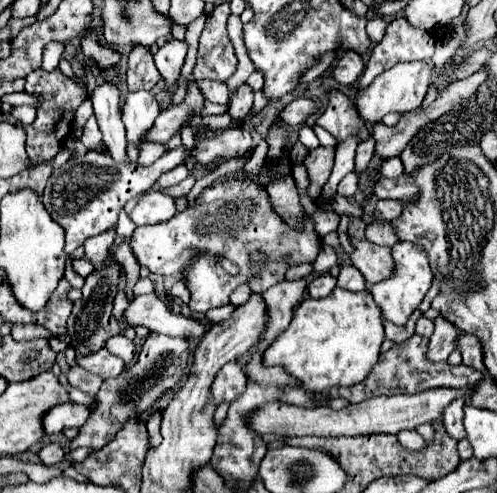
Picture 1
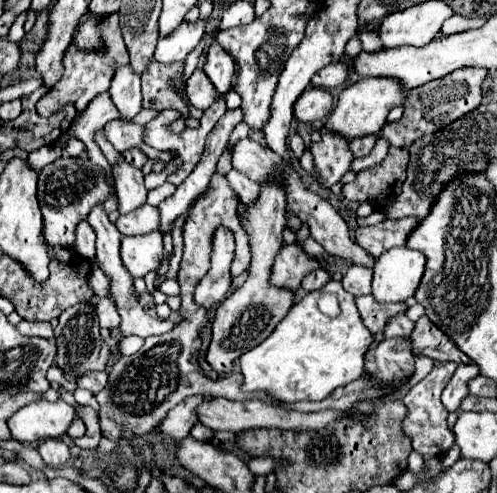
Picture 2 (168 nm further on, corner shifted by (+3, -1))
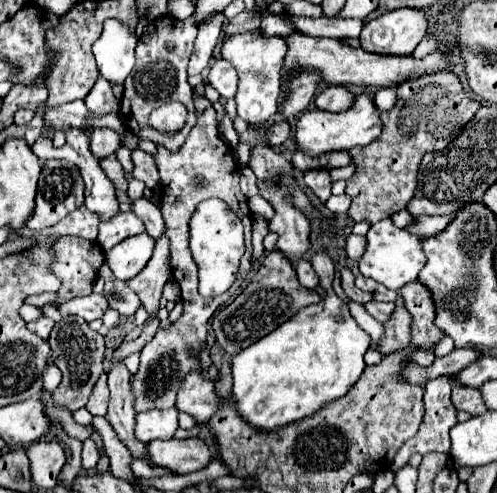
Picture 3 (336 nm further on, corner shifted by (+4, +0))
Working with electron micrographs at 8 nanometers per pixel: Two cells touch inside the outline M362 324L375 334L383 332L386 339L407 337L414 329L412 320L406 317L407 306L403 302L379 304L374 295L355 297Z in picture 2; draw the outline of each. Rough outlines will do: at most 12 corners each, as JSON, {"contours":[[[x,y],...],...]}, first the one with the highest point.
{"contours":[[[372,294],[355,297],[362,324],[384,332],[390,317],[407,311],[403,302],[379,304]],[[405,312],[390,317],[383,334],[386,339],[409,338],[413,321]]]}

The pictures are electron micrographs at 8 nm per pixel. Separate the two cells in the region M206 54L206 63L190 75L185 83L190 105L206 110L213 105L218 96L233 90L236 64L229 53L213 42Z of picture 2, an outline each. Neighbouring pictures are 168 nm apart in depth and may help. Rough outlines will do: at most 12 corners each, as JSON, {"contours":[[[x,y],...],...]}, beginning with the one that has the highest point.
{"contours":[[[213,42],[206,54],[206,73],[216,92],[233,90],[236,64]],[[203,68],[186,81],[188,102],[208,109],[219,96]]]}

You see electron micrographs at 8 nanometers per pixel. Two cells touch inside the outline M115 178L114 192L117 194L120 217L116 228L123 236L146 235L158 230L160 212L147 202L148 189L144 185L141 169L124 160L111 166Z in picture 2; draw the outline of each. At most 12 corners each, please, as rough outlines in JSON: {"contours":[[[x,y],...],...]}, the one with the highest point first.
{"contours":[[[111,166],[120,214],[147,202],[141,169]],[[146,202],[115,224],[123,236],[158,230],[160,212]]]}

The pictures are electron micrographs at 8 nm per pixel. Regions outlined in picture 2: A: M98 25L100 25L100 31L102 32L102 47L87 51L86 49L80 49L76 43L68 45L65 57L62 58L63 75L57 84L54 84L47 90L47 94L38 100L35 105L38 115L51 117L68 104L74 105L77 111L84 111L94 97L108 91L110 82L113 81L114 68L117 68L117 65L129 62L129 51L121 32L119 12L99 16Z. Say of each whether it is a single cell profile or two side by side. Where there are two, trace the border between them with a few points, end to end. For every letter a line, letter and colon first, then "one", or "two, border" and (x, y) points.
A: one

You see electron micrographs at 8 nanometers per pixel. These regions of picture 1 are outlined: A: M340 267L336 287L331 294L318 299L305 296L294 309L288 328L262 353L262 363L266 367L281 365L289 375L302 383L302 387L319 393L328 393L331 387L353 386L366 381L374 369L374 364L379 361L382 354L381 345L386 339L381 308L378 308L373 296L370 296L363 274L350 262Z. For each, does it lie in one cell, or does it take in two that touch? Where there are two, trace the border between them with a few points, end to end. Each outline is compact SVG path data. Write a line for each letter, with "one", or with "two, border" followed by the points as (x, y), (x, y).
A: two, border (336, 287), (351, 291), (367, 289)

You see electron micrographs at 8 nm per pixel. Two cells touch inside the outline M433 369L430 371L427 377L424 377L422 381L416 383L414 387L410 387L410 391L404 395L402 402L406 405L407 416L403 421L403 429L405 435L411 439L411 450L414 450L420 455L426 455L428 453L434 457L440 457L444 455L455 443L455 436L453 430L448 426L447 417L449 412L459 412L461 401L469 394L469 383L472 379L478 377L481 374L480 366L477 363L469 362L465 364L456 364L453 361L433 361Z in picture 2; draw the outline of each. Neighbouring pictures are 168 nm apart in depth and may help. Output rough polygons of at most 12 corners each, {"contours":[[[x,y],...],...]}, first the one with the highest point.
{"contours":[[[458,364],[433,369],[402,399],[411,450],[441,458],[455,443],[441,395]],[[477,363],[458,364],[441,395],[447,412],[459,412]]]}

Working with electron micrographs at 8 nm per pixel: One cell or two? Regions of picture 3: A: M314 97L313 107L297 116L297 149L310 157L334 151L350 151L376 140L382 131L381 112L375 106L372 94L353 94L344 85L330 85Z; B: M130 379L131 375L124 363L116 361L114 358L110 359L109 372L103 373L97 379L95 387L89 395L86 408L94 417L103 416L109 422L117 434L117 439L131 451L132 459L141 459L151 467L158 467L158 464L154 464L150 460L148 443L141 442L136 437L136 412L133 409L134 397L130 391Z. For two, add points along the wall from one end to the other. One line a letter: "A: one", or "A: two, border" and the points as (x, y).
A: two, border (355, 94), (351, 103), (340, 111), (331, 112), (312, 107)
B: two, border (106, 374), (109, 399), (104, 417)

